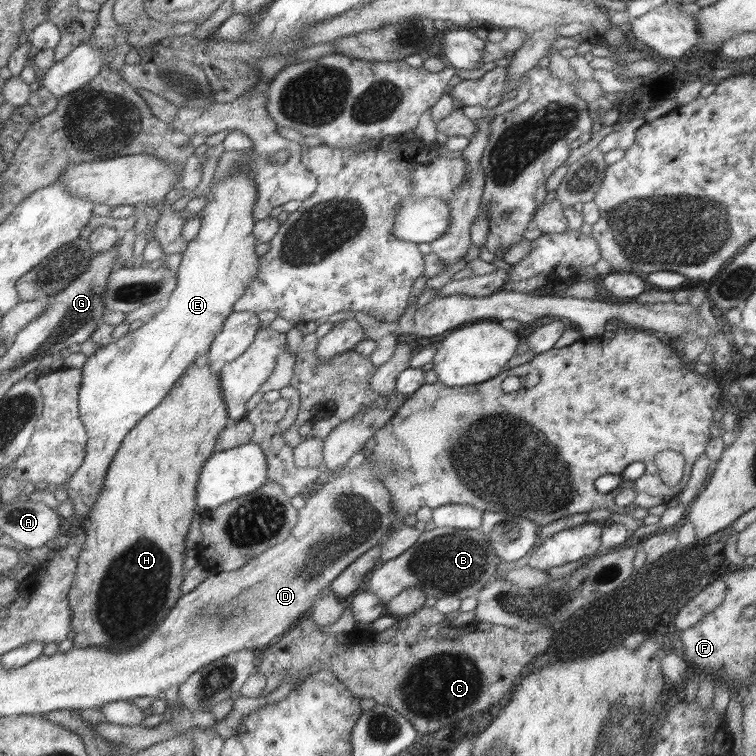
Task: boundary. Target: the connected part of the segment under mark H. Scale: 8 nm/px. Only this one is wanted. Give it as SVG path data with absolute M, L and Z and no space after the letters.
M193 362L183 371L183 375L177 378L173 387L165 395L165 398L141 420L138 420L135 426L122 439L105 472L103 486L101 486L101 490L99 490L99 494L97 494L97 498L95 498L95 502L93 502L93 506L91 506L91 510L87 514L86 525L84 525L85 540L78 554L74 578L70 582L67 598L72 614L70 631L66 637L71 638L73 647L86 648L87 646L97 646L98 648L107 648L110 652L122 652L131 646L140 644L165 619L168 611L176 604L180 593L179 586L183 581L183 559L185 559L186 553L185 536L191 518L197 512L195 511L195 487L197 487L197 479L199 479L199 469L201 469L205 459L214 451L216 436L223 430L227 421L227 407L225 407L221 391L217 369L209 365L209 363L199 366L199 364Z

